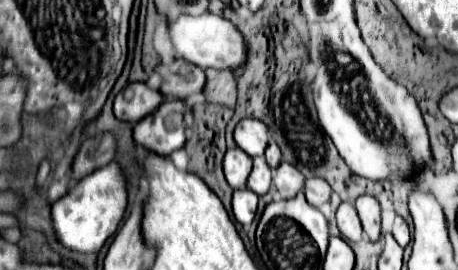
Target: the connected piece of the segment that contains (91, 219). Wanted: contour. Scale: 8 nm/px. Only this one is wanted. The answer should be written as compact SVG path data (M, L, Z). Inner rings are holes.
M112 161L90 175L82 177L64 197L52 203L52 219L54 229L58 233L58 239L64 247L76 249L82 253L100 251L100 247L106 243L110 235L118 229L118 223L124 217L126 205L128 205L128 189L126 189L126 175L122 167Z

